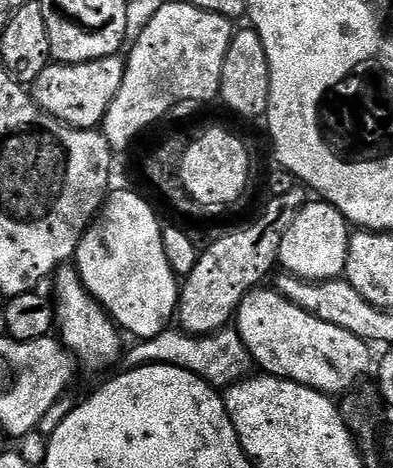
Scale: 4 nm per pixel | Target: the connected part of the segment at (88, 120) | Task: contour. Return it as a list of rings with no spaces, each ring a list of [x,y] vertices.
[[[121,55],[78,65],[50,63],[39,74],[39,79],[33,81],[31,96],[37,106],[56,121],[72,129],[97,129],[104,122],[107,107],[111,107],[111,99],[115,99],[115,91],[119,91],[124,74],[125,57]]]

